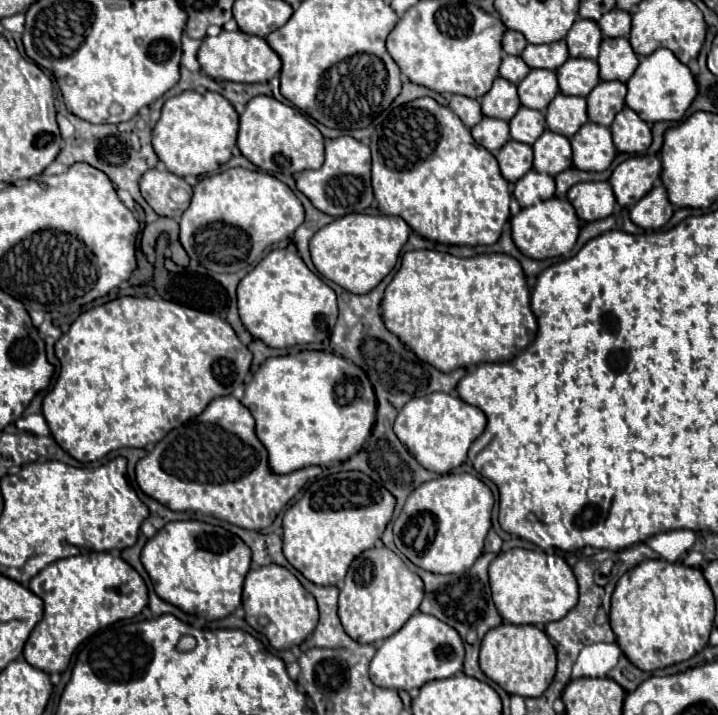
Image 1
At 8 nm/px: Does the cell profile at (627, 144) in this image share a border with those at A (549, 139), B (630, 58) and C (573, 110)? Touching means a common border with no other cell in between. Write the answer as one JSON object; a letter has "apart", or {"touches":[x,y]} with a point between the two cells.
{"A":"apart","B":"apart","C":"apart"}

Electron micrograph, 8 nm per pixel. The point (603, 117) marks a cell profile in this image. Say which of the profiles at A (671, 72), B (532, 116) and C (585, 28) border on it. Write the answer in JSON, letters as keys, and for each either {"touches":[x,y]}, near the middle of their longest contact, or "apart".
{"A":{"touches":[625,94]},"B":"apart","C":"apart"}

